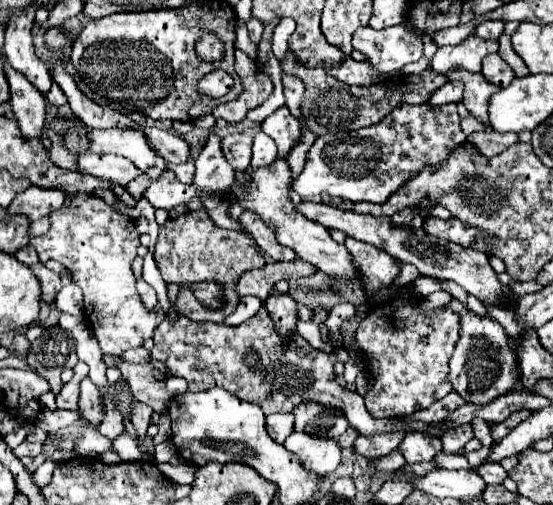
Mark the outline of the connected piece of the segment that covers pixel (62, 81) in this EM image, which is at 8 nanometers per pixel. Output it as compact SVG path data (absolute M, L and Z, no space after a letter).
M56 64L54 66L52 78L64 90L64 94L68 96L68 104L70 104L74 116L80 118L86 126L90 126L90 128L126 128L126 126L134 124L130 116L120 114L120 112L114 112L108 106L100 106L100 104L88 100L78 90L78 86L72 80L72 76L64 72L62 64Z

